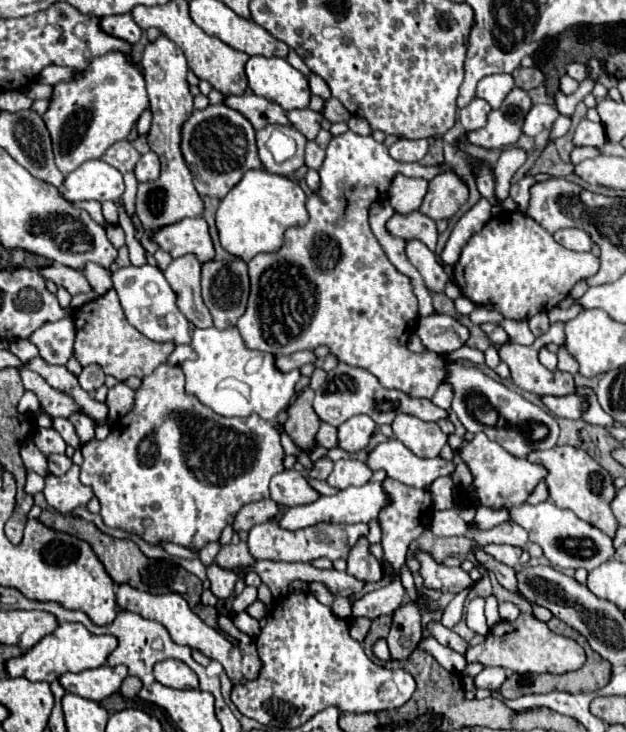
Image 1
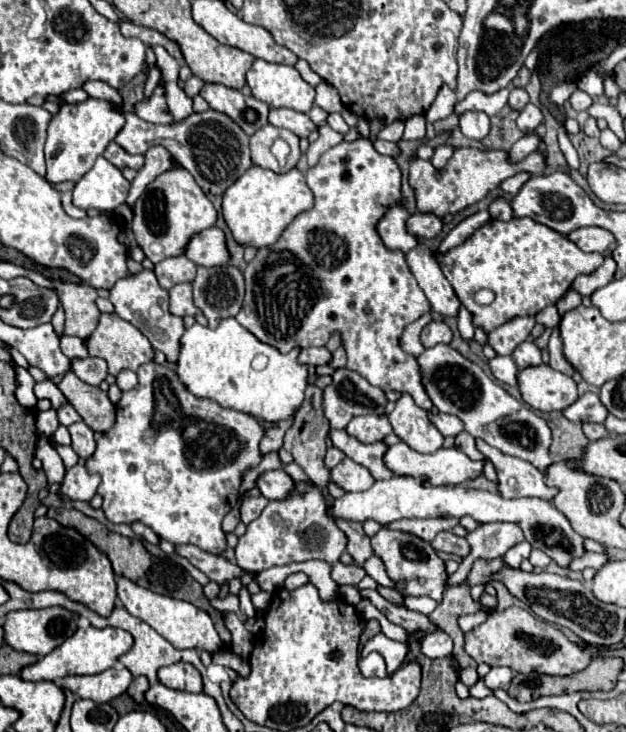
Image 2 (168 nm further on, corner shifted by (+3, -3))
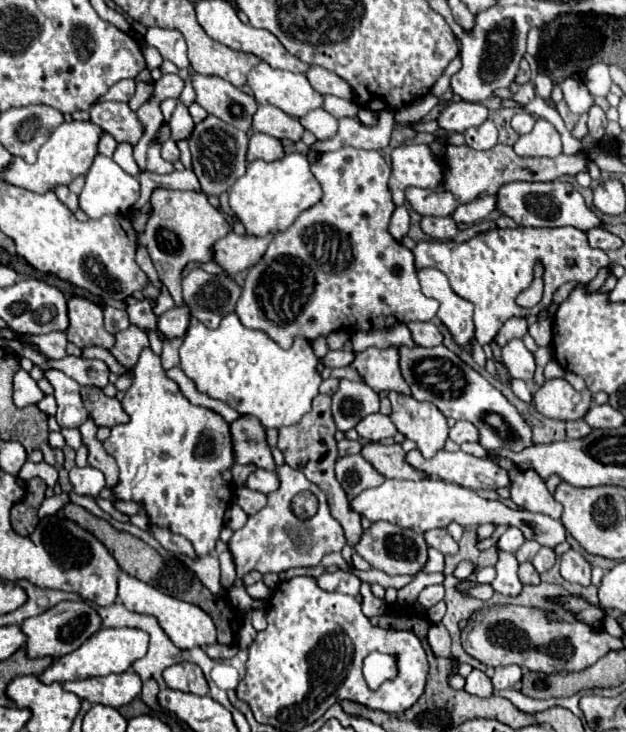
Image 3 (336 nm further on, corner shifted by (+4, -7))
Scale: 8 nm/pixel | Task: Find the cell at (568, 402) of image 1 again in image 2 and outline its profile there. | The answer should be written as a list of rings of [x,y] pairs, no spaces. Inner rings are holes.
[[[585,393],[585,395],[581,395],[571,407],[567,407],[567,409],[563,411],[563,415],[565,415],[569,421],[579,421],[579,423],[585,423],[585,421],[605,423],[609,411],[607,411],[607,407],[599,401],[599,395],[595,395],[595,393]]]

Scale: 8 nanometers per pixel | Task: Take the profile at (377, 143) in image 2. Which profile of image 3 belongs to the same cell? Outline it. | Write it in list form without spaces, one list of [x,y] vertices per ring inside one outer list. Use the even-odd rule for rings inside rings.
[[[382,111],[376,127],[364,127],[360,121],[356,121],[352,117],[344,117],[338,121],[336,137],[332,137],[328,141],[316,141],[310,149],[318,151],[318,153],[338,151],[342,147],[380,151],[380,149],[388,147],[392,129],[394,129],[394,113],[392,111]]]

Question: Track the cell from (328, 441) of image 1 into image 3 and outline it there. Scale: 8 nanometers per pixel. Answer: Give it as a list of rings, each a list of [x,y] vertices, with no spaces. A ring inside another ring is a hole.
[[[366,443],[362,445],[360,455],[386,479],[424,479],[426,475],[422,471],[412,469],[406,463],[406,453],[404,449],[394,443],[394,445],[382,445],[382,443]]]

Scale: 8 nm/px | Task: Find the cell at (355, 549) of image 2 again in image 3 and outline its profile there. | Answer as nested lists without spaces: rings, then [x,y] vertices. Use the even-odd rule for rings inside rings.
[[[316,395],[312,401],[312,411],[306,413],[298,423],[288,425],[288,427],[280,427],[278,433],[280,433],[278,449],[284,453],[286,463],[290,467],[296,467],[298,471],[302,471],[312,483],[316,483],[326,493],[332,517],[342,525],[346,543],[350,547],[354,547],[360,541],[364,529],[360,525],[360,515],[356,515],[356,511],[350,511],[346,493],[334,475],[334,463],[338,459],[338,451],[336,451],[336,441],[334,441],[336,427],[334,427],[332,413],[330,413],[330,395]]]

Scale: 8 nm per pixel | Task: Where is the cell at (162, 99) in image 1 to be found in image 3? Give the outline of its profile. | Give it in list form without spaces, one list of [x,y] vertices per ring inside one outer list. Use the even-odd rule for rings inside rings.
[[[154,189],[150,197],[150,213],[144,231],[138,233],[138,243],[150,253],[160,281],[168,287],[176,305],[182,303],[180,271],[188,261],[212,261],[212,243],[230,231],[224,215],[210,205],[202,191]]]

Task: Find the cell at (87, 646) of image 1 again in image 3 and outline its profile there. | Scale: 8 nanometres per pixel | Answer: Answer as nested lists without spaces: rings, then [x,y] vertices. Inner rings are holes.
[[[100,629],[96,631],[90,639],[86,639],[76,651],[56,659],[38,679],[46,685],[58,681],[78,681],[78,679],[90,679],[90,677],[100,677],[100,675],[110,675],[110,673],[124,673],[136,659],[144,657],[148,649],[148,633],[140,629]]]

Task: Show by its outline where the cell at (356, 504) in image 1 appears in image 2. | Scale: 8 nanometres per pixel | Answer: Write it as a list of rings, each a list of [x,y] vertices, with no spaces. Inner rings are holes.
[[[395,475],[385,481],[375,481],[375,485],[361,493],[345,493],[335,505],[329,509],[333,517],[341,517],[347,521],[367,521],[373,519],[381,525],[399,519],[413,519],[413,517],[463,517],[471,515],[477,523],[517,523],[525,539],[533,545],[533,549],[541,549],[547,553],[557,565],[569,567],[571,559],[583,555],[583,539],[577,535],[569,523],[569,519],[553,507],[553,503],[543,499],[505,499],[499,493],[479,491],[469,485],[427,485],[425,477],[407,477]]]

